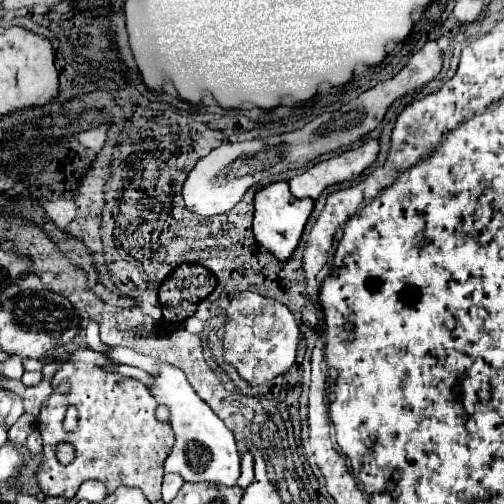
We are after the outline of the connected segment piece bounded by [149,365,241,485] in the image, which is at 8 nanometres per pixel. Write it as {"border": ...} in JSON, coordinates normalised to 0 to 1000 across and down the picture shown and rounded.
{"border":[[[323,724],[312,744],[304,744],[308,760],[300,764],[300,784],[335,812],[335,839],[347,855],[351,879],[343,899],[327,915],[331,938],[355,938],[367,954],[415,954],[466,962],[474,950],[474,899],[466,887],[462,859],[446,847],[446,839],[419,815],[419,808],[383,776],[367,740],[343,724]]]}

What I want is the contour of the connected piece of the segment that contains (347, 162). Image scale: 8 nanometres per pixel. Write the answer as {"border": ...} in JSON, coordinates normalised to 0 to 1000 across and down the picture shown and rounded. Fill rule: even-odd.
{"border":[[[736,276],[704,296],[673,304],[649,319],[637,319],[617,335],[609,335],[605,343],[593,343],[573,355],[577,383],[593,395],[601,391],[629,395],[645,371],[716,347],[748,315],[748,304],[752,284]]]}

